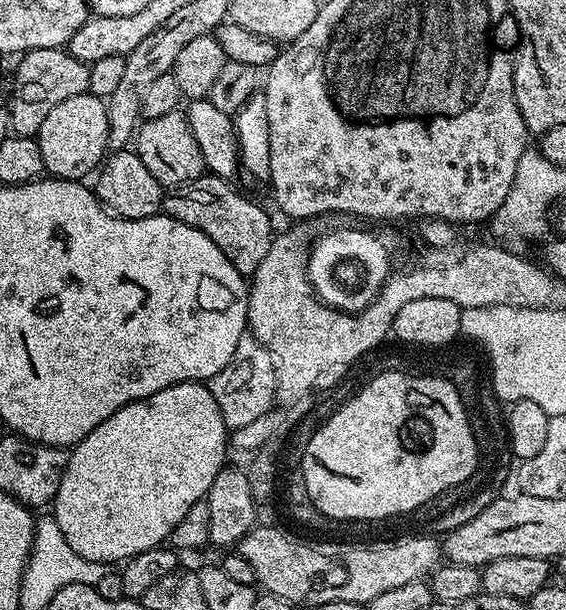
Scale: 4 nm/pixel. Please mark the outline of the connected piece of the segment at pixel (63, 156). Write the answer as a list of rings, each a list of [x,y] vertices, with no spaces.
[[[77,95],[68,97],[68,101],[60,101],[56,109],[48,112],[48,118],[44,125],[40,125],[37,136],[40,145],[40,153],[44,157],[46,166],[45,174],[56,179],[77,179],[85,180],[85,175],[93,176],[99,170],[100,164],[108,155],[108,109],[106,108],[106,99],[100,96]]]

